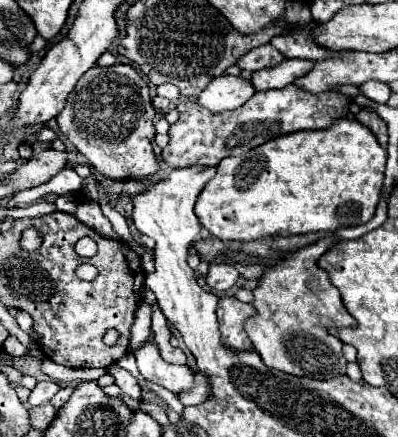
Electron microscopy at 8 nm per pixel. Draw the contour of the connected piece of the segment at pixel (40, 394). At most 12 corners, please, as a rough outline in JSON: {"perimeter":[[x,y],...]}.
{"perimeter":[[52,380],[38,382],[30,392],[32,406],[46,404],[60,390]]}

